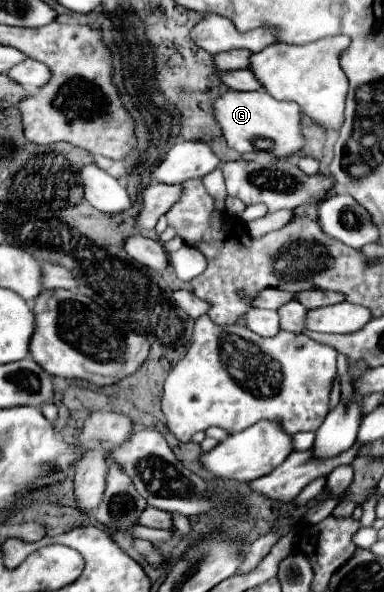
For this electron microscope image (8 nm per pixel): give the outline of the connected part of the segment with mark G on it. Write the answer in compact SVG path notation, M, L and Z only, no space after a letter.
M227 91L223 97L219 97L213 103L215 117L223 129L223 135L239 153L257 151L259 141L269 141L271 149L269 153L275 157L289 157L303 151L305 139L301 135L301 109L295 103L277 101L267 91L253 91L253 93L239 93L239 91Z

